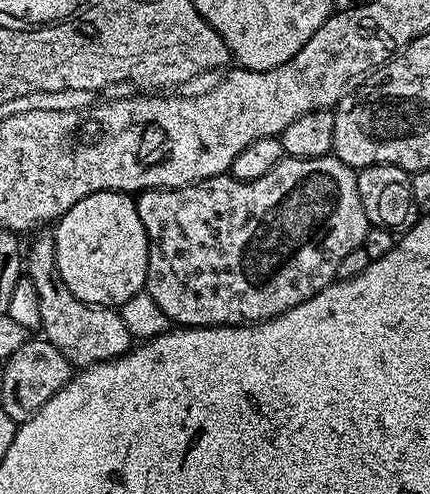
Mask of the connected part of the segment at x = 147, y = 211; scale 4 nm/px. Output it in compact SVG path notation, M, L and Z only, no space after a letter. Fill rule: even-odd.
M332 154L314 159L286 157L279 161L279 165L263 173L263 177L251 181L243 181L226 173L207 177L198 183L188 183L186 187L158 187L156 191L140 192L135 202L139 221L143 221L143 229L149 238L145 290L153 298L155 305L163 309L170 324L177 327L235 327L246 321L259 323L263 319L273 319L276 315L287 313L287 309L307 301L337 279L339 261L343 261L344 255L351 253L351 249L365 246L365 238L371 226L367 213L363 213L363 201L359 201L357 171L336 159Z

